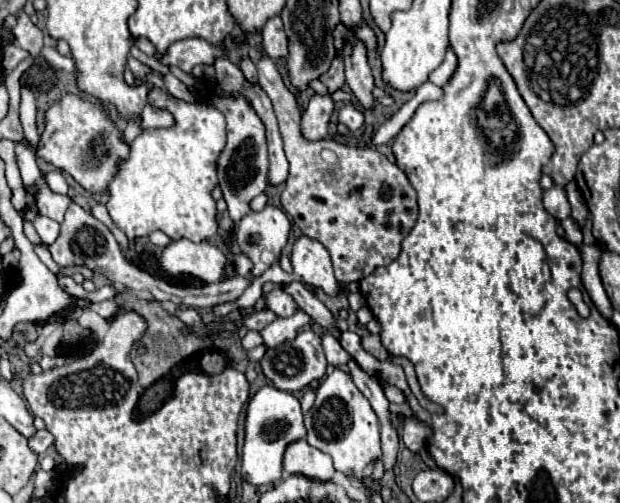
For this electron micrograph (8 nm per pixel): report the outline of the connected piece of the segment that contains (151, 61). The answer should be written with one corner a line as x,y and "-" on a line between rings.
135,45
131,47
130,54
153,70
156,70
162,74
167,74
169,72
169,68
167,66
162,65
154,57
147,56
145,53
140,51

